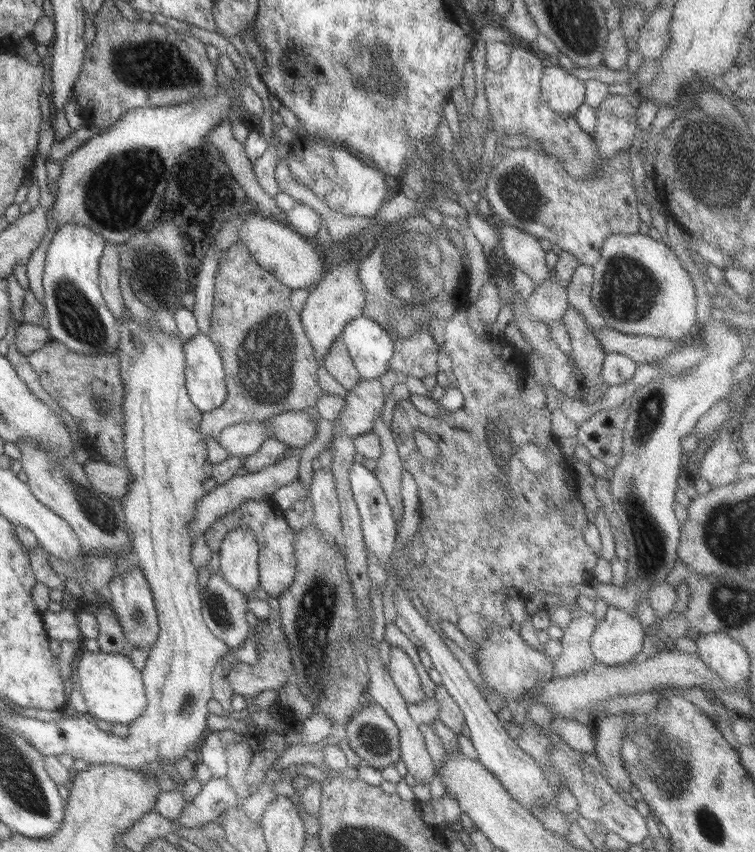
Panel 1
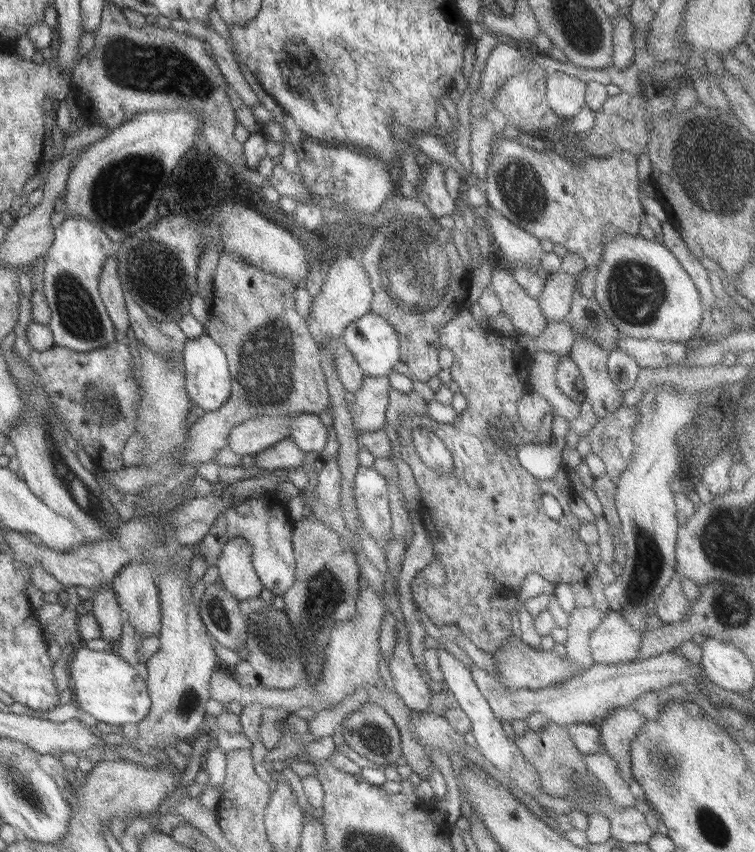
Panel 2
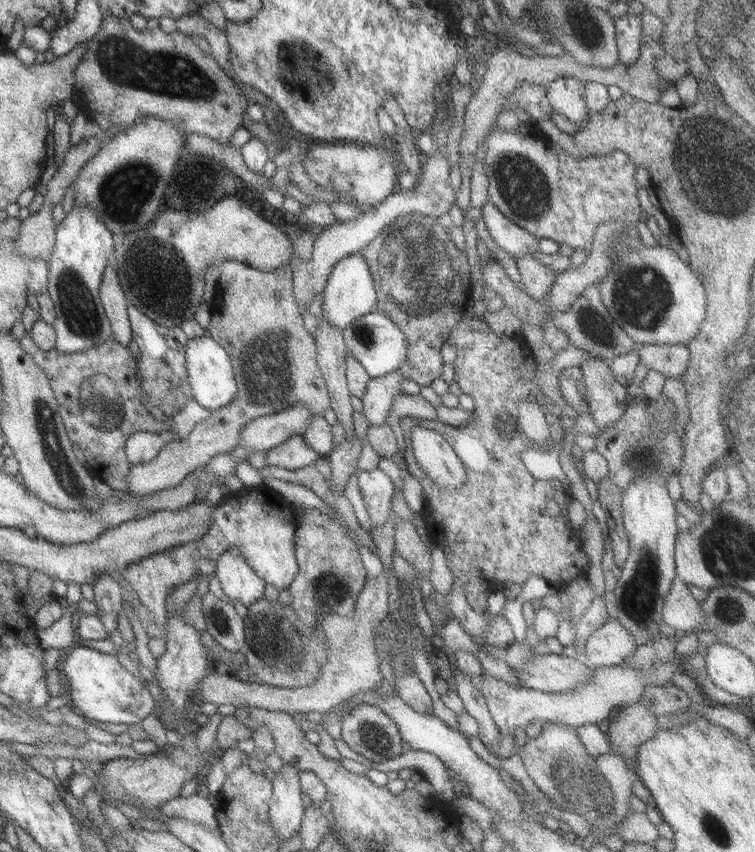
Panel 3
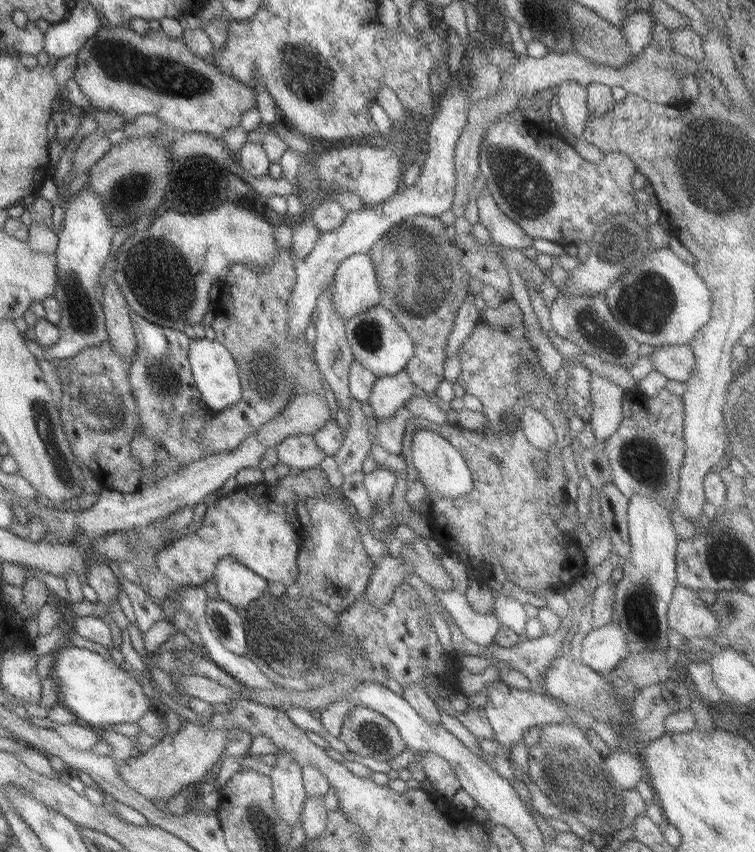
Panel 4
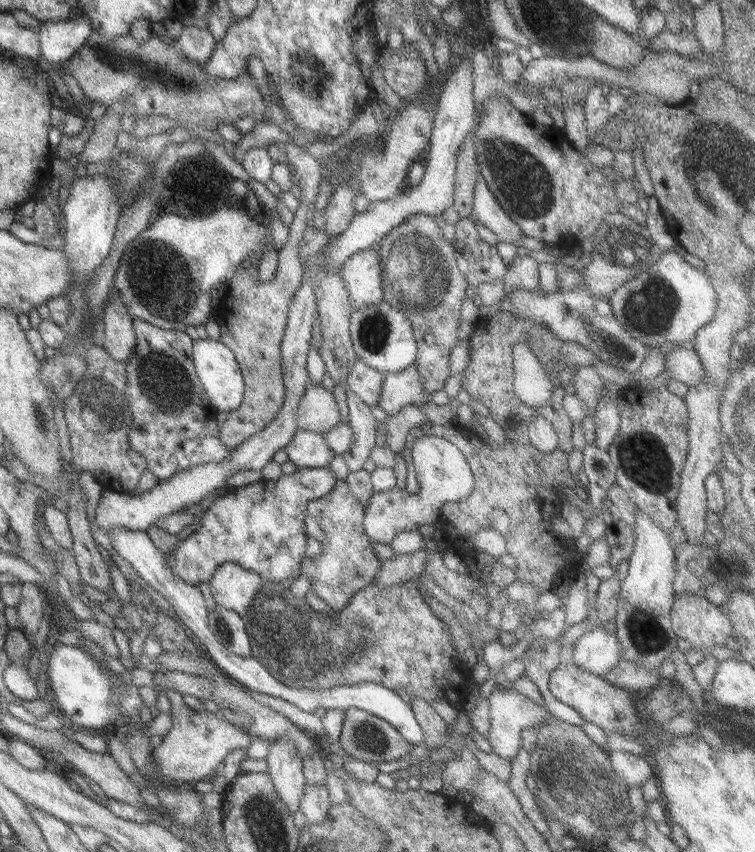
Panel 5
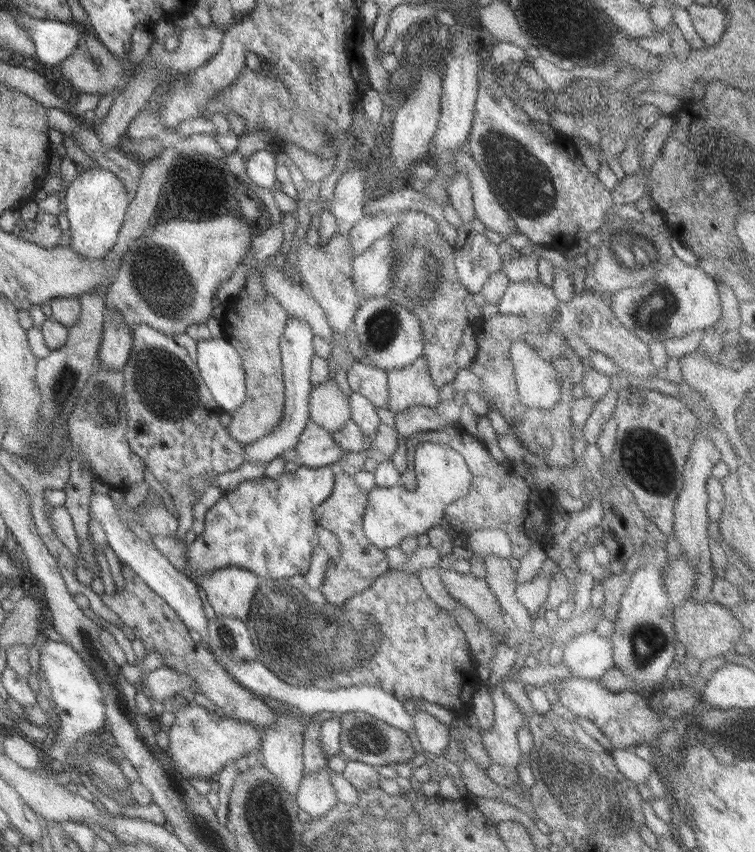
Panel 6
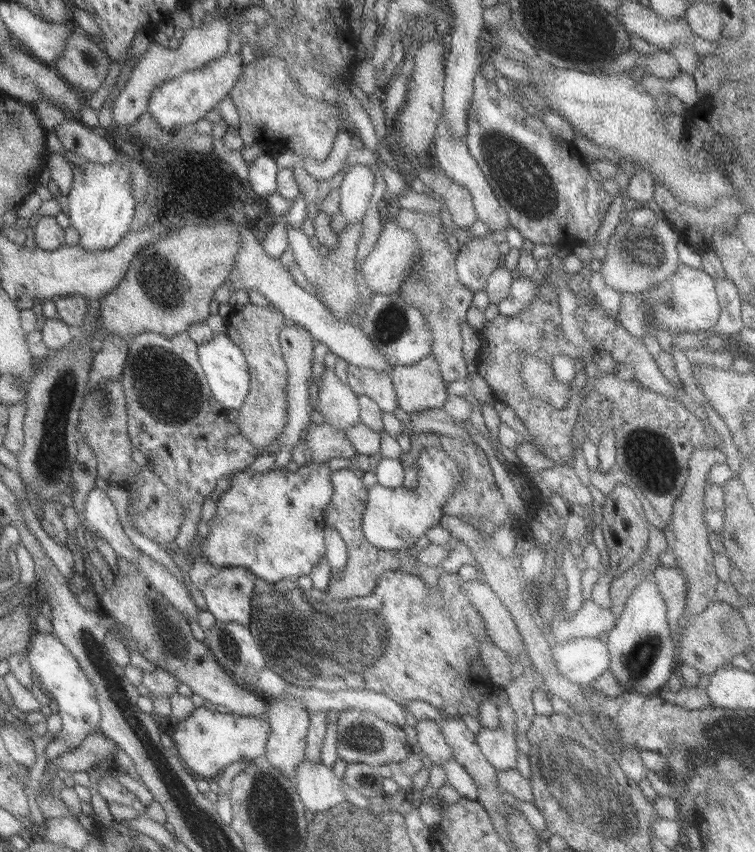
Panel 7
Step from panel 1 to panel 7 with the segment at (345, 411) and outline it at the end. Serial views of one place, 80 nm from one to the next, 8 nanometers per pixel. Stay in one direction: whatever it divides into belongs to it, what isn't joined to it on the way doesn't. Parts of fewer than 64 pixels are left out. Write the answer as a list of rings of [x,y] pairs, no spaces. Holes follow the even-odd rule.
[[[431,355],[405,366],[393,366],[389,372],[395,404],[407,414],[441,409],[445,403],[445,381],[436,358]]]

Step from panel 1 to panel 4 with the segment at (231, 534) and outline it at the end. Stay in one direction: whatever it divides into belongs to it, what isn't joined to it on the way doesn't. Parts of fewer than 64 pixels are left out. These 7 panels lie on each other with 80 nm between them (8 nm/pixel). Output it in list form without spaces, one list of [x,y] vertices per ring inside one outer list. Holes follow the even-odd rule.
[[[229,557],[217,561],[212,579],[219,601],[242,609],[250,608],[269,585],[266,580],[253,574],[252,570]]]

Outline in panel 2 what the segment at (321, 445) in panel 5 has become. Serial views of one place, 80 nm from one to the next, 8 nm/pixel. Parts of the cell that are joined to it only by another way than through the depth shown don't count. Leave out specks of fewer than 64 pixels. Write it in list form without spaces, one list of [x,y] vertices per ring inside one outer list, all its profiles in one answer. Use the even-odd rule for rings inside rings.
[[[281,439],[253,457],[253,465],[266,471],[283,468],[297,469],[303,462],[304,452],[300,451],[293,441]]]

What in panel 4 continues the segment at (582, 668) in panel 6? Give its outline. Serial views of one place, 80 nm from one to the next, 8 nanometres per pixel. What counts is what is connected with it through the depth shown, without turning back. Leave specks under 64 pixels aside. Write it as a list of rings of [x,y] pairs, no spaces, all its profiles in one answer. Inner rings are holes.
[[[610,621],[600,627],[592,627],[580,644],[579,661],[593,672],[606,674],[627,655],[624,634],[619,625]]]

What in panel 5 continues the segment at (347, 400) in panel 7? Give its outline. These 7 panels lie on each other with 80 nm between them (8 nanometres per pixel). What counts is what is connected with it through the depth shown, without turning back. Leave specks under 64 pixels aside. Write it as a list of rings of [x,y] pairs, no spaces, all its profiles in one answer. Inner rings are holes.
[[[307,384],[295,409],[295,422],[298,430],[316,433],[328,432],[340,424],[339,410],[331,392],[321,384]]]

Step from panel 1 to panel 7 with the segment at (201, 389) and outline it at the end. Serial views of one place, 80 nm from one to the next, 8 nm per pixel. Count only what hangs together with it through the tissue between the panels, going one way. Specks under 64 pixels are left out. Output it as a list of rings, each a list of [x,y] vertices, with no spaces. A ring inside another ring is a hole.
[[[213,333],[212,338],[197,346],[197,358],[204,374],[211,398],[219,402],[228,412],[238,410],[249,390],[249,375],[246,360],[239,348],[222,333]]]

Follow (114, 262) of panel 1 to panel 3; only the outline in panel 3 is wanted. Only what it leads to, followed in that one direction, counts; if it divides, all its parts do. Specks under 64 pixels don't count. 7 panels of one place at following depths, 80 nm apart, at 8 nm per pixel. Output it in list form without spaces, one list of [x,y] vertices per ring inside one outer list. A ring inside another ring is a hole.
[[[110,267],[103,270],[98,298],[111,330],[112,340],[128,347],[131,342],[130,326],[126,314],[127,300],[119,286],[117,276]]]

